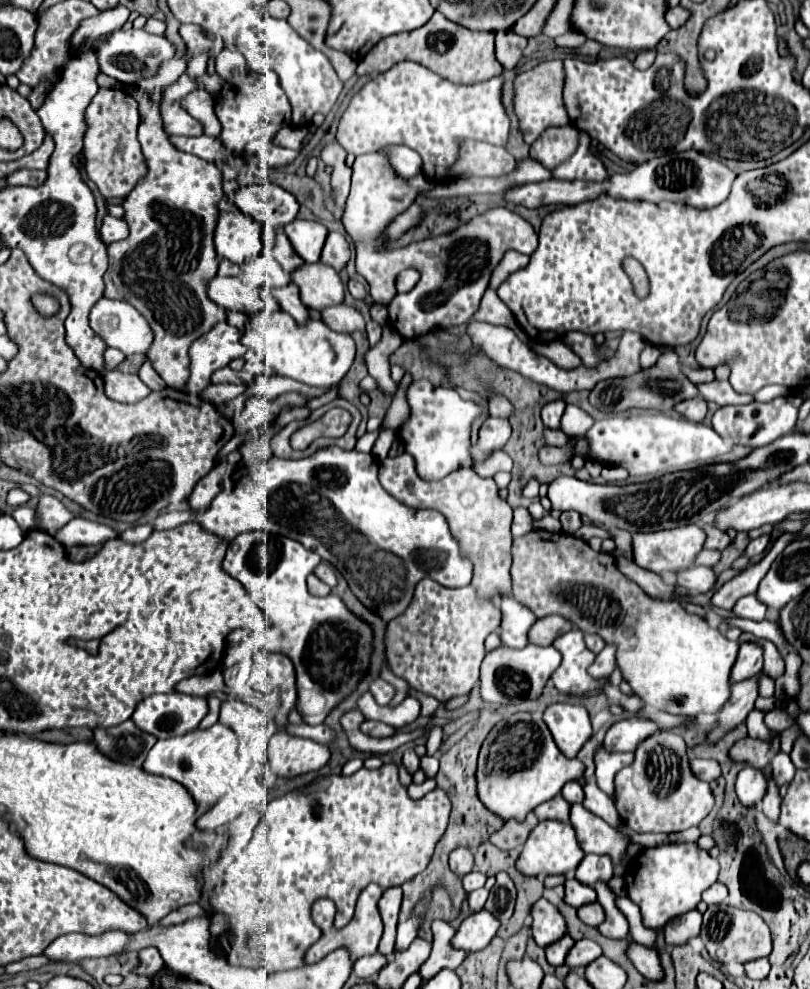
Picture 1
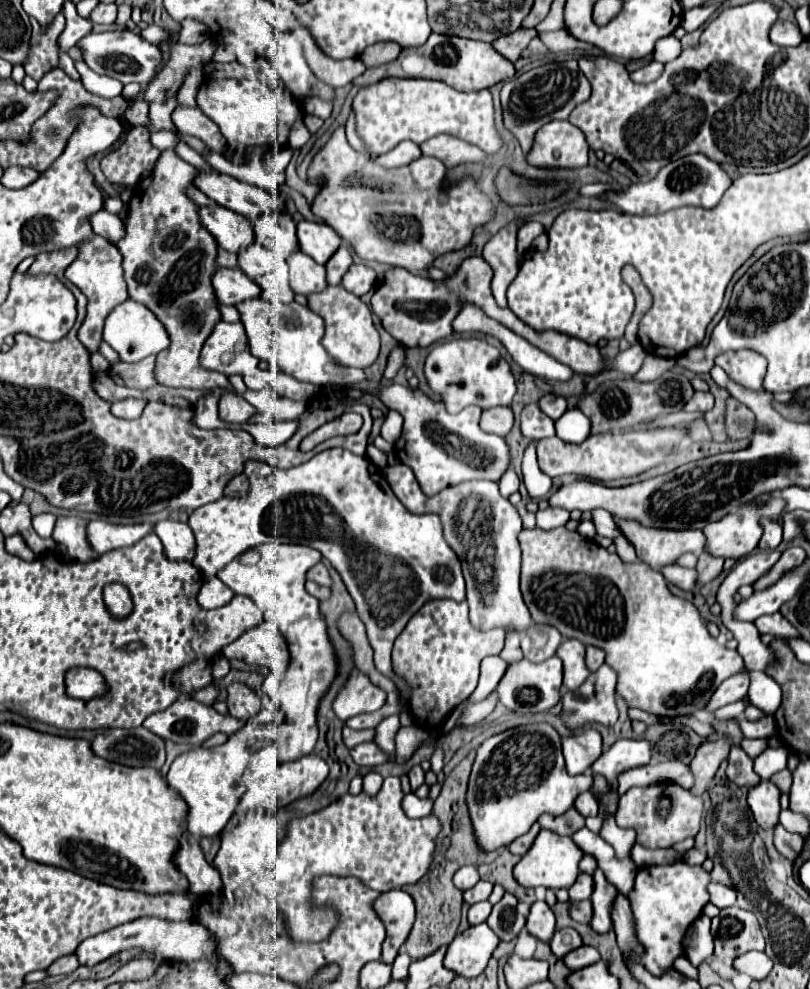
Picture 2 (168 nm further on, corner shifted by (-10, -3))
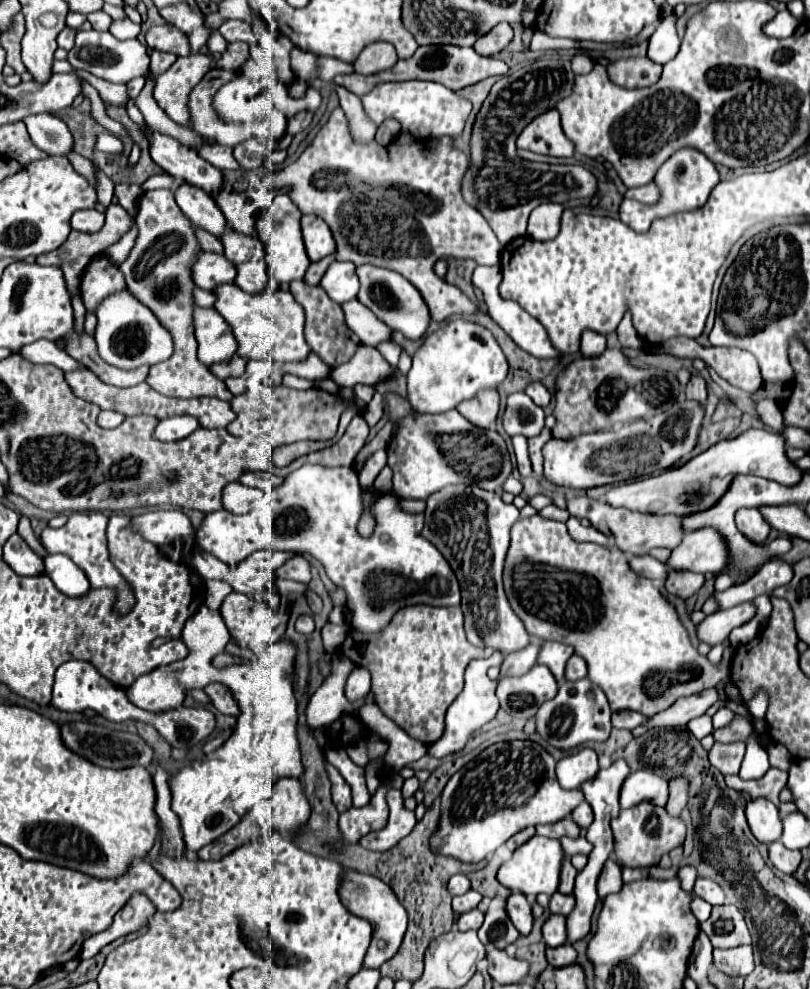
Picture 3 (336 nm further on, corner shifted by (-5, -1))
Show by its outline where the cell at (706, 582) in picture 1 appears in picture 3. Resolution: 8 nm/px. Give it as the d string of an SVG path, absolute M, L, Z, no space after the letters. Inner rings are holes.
M648 554L646 556L632 558L630 560L630 566L632 566L634 572L638 572L640 576L646 576L650 580L666 580L666 576L670 572L670 568L664 562L656 560L656 558L648 556Z

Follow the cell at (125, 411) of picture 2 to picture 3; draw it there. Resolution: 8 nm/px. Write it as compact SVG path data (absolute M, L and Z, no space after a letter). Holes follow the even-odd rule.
M102 410L100 412L100 416L98 416L98 424L102 426L102 428L116 428L116 426L120 426L122 424L122 420L124 420L126 416L122 416L120 412L110 412L110 410Z

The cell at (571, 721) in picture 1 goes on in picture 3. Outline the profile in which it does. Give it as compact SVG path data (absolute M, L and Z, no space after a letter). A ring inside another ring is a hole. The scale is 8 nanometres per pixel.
M580 748L558 760L556 774L562 788L578 788L598 772L598 756L592 748Z

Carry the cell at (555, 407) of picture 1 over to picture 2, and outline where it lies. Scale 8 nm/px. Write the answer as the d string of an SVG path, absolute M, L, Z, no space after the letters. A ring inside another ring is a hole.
M545 394L539 398L539 408L551 418L551 420L557 420L561 418L561 414L567 410L567 402L563 396L557 396L557 394Z

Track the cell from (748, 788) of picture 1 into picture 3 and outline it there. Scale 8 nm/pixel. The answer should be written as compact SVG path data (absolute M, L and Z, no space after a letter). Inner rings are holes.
M752 798L746 804L746 818L758 842L772 844L782 834L782 820L778 808L768 798Z

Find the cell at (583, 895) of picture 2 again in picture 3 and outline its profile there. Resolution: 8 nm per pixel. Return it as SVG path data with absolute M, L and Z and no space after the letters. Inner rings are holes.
M564 858L558 892L562 892L562 894L572 894L572 892L574 892L574 878L576 878L576 874L578 874L578 870L572 866L572 862L570 862L568 858Z

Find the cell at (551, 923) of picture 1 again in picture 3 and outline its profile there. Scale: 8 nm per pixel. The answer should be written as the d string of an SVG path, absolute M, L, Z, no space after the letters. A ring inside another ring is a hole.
M518 892L512 894L512 896L508 898L506 910L508 910L508 916L510 916L512 924L516 926L516 930L518 930L520 934L526 936L526 934L532 932L534 916L532 916L532 908L530 908L530 902L528 902L526 896L522 896L522 894L518 894Z

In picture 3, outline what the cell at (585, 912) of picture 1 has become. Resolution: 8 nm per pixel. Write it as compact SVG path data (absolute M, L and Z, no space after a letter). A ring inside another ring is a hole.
M552 894L550 898L550 912L552 914L562 914L568 916L574 910L574 896L566 896L566 894Z

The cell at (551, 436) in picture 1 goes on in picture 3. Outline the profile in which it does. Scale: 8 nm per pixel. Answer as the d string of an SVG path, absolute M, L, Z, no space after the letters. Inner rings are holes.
M516 392L508 396L502 424L508 436L522 434L526 438L534 438L544 428L544 410L536 406L524 392Z

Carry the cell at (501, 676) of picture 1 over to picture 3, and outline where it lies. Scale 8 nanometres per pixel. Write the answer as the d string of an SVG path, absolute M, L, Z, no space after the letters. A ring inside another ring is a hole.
M536 664L530 672L526 672L524 676L502 676L498 680L498 688L496 688L496 696L500 700L500 706L512 714L514 718L532 718L538 708L550 700L554 694L558 692L558 682L554 680L554 676L550 674L550 668Z

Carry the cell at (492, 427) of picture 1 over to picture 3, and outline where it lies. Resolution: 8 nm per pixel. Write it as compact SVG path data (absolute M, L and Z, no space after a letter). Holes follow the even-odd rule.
M486 390L480 392L476 398L462 402L456 410L472 424L478 424L478 428L490 428L498 418L500 396L494 390Z

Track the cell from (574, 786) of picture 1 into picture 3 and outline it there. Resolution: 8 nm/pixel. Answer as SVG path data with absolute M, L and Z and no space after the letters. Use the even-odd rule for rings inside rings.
M582 802L578 808L574 808L574 812L572 812L572 818L574 818L574 822L576 822L580 828L588 828L588 826L592 824L592 820L594 820L590 804Z

